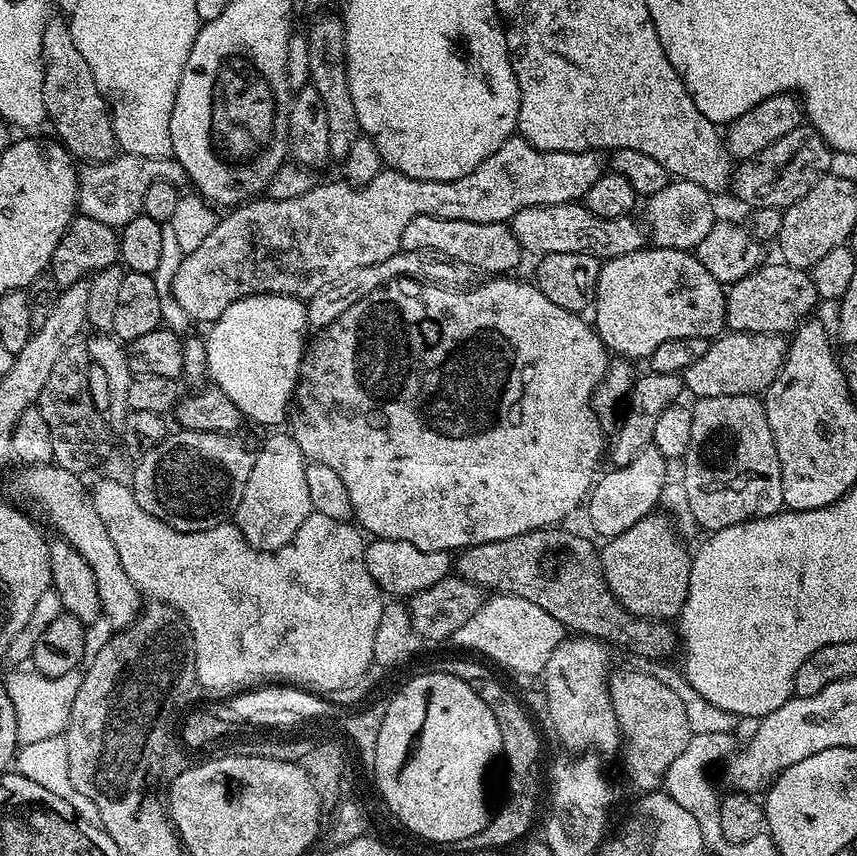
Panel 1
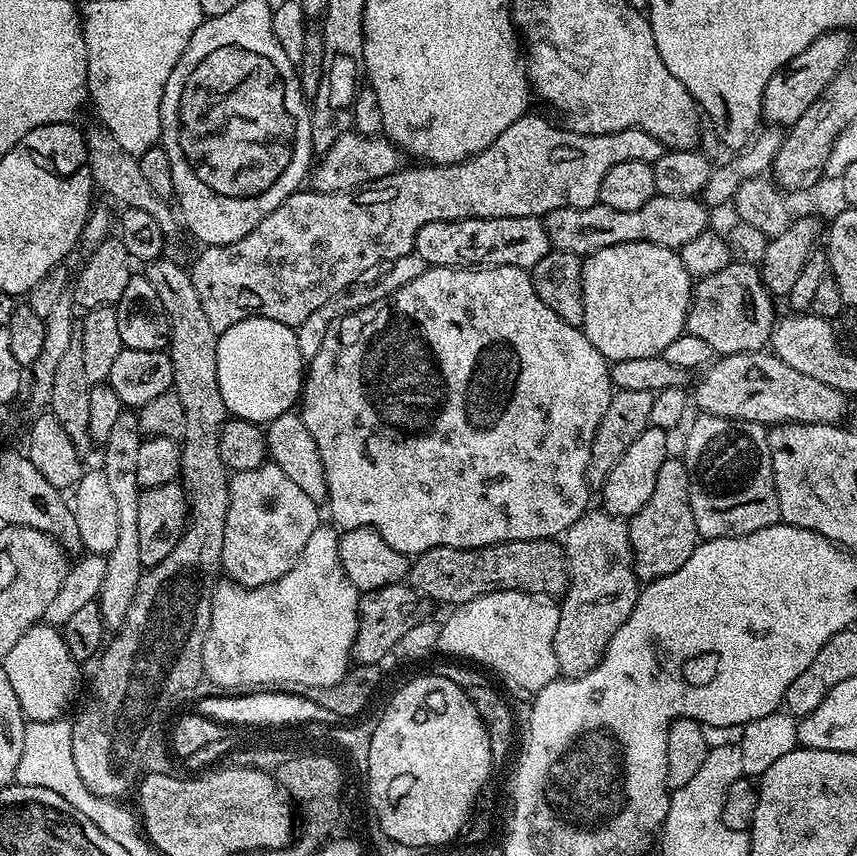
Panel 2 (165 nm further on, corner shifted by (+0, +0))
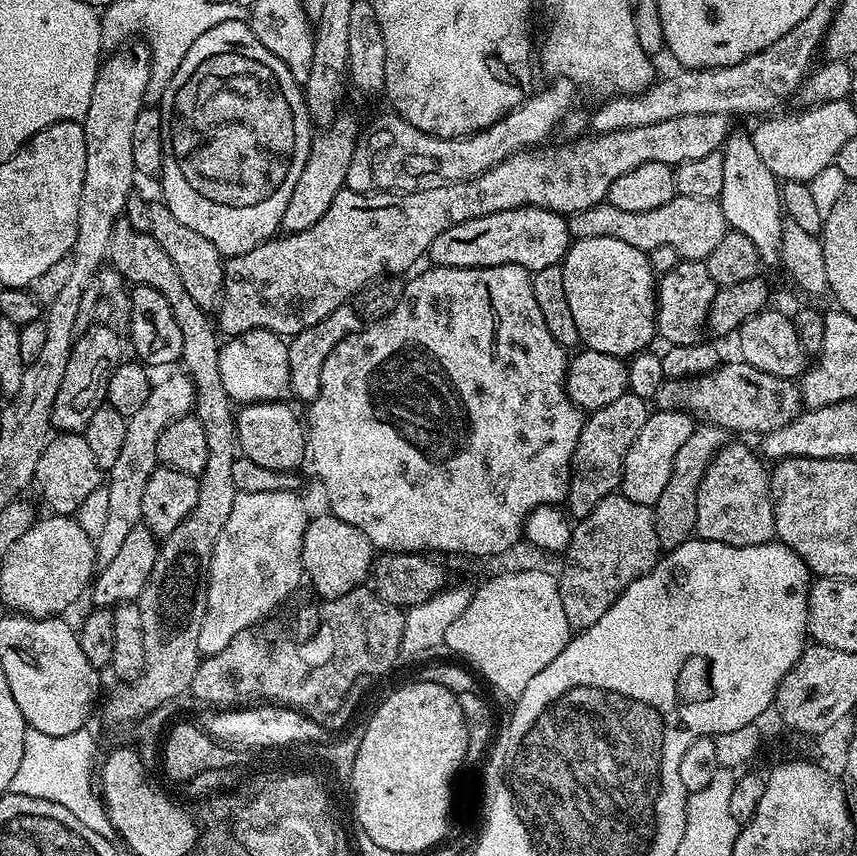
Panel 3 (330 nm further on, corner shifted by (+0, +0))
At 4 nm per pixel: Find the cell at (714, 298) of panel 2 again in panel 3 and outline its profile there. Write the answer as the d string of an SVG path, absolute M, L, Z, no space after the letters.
M681 259L680 264L674 266L674 270L663 273L659 277L656 290L656 330L659 339L661 341L664 339L665 345L668 346L697 343L701 339L700 331L702 333L705 331L710 302L714 302L717 287L718 285L714 282L714 278L710 278L707 263L703 260Z

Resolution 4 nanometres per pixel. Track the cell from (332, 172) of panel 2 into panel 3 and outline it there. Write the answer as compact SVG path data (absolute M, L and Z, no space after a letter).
M555 79L551 84L552 88L548 88L545 92L536 92L529 95L523 100L523 102L514 109L513 112L508 112L498 122L494 122L494 126L490 126L485 132L475 132L469 136L459 136L458 138L438 138L437 136L431 136L426 134L422 130L418 130L418 126L410 126L410 122L406 122L401 116L396 115L395 112L388 110L385 111L385 116L380 116L372 125L368 128L368 133L361 135L356 142L356 149L354 150L354 158L350 158L350 170L346 170L346 182L345 188L351 190L351 192L421 192L422 190L434 190L438 186L446 186L447 184L457 184L463 180L475 180L476 177L481 176L486 170L490 170L494 166L498 166L498 162L502 162L506 158L510 158L514 154L525 150L535 149L537 146L543 145L544 140L564 119L568 116L568 111L576 104L576 95L578 95L578 89L575 84L572 84L569 80L557 80Z

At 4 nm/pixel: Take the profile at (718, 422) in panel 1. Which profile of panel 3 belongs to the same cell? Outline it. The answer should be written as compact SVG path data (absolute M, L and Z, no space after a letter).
M729 442L717 450L710 466L706 466L706 474L702 474L702 482L698 486L695 535L699 539L730 546L773 543L776 527L770 472L767 467L764 469L765 461L753 452L744 444Z

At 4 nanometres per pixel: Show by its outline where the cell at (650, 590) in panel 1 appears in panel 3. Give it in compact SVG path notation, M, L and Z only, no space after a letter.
M700 422L693 427L690 438L686 438L686 443L678 449L670 474L670 482L666 482L666 487L662 490L662 498L658 498L654 506L656 533L660 539L661 549L677 548L695 533L698 518L698 486L702 482L702 474L706 474L706 466L710 466L710 462L716 457L717 450L723 448L729 440L729 433L723 428Z

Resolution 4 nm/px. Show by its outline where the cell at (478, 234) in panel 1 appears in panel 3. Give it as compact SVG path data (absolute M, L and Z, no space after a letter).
M515 208L486 214L470 222L458 222L458 226L442 230L428 247L426 256L437 268L489 268L517 264L531 274L546 270L546 266L560 264L572 241L567 219L561 213L548 208Z

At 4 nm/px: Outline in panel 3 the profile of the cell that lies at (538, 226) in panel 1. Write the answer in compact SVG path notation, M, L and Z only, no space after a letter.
M676 195L666 206L658 206L658 210L618 210L618 206L610 206L607 202L595 204L581 212L573 212L567 217L568 233L573 240L582 238L618 238L618 242L627 242L630 246L638 246L638 250L650 253L654 246L674 246L678 254L686 260L707 261L710 250L722 242L729 232L726 218L722 214L719 203L706 198L686 198Z

